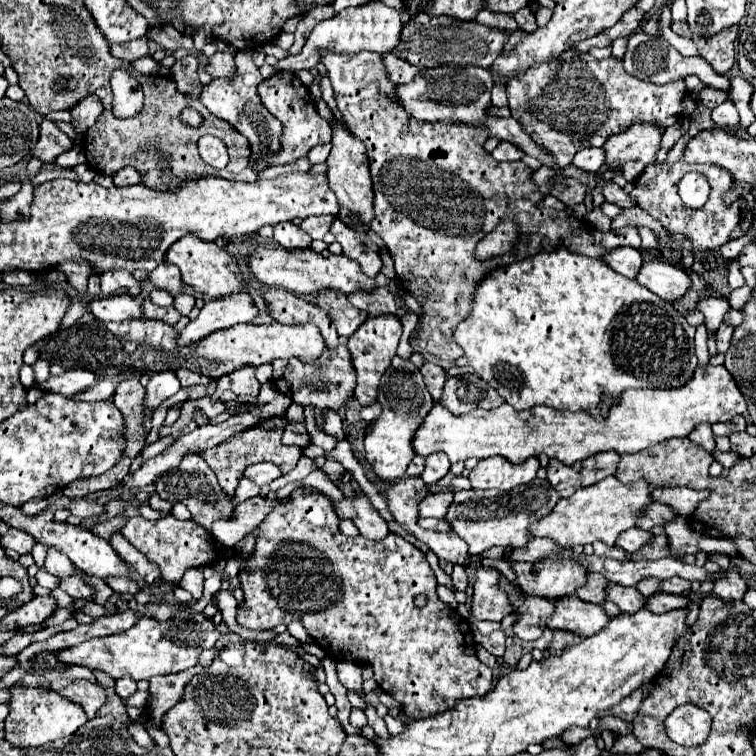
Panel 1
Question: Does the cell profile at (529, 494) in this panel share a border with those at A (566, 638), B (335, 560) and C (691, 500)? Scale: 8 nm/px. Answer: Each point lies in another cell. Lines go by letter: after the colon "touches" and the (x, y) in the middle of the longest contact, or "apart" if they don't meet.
A: apart
B: apart
C: apart

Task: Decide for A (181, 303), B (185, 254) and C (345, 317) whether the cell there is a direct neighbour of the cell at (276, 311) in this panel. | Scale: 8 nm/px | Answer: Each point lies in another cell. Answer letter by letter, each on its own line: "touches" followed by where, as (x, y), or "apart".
A: apart
B: touches (267, 307)
C: touches (328, 317)

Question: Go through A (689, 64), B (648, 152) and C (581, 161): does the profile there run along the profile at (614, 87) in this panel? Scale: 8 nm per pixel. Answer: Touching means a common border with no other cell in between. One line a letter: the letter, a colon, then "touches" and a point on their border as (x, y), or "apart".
A: touches (646, 80)
B: touches (633, 124)
C: touches (584, 148)

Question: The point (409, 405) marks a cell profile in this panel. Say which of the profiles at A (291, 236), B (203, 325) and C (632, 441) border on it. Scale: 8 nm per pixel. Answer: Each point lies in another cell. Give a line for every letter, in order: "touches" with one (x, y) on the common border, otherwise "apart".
A: apart
B: apart
C: touches (419, 427)

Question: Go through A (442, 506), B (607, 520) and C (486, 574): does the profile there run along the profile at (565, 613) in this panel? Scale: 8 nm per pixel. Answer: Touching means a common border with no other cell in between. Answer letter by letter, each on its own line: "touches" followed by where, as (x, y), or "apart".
A: apart
B: apart
C: apart

